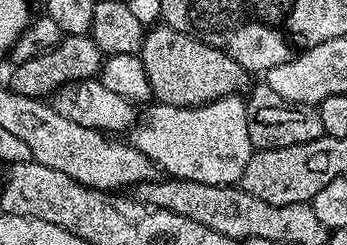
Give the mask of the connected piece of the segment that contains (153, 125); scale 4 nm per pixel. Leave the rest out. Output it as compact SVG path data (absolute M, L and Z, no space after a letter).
M239 95L235 96L223 96L217 100L211 100L209 104L203 106L197 106L194 108L179 108L178 106L170 106L169 104L161 104L159 102L152 102L147 105L148 109L143 109L142 117L139 123L131 129L130 143L132 147L137 148L142 154L146 154L146 158L152 161L153 165L157 169L160 168L166 172L169 177L178 180L193 180L194 182L202 182L203 184L222 184L225 186L236 186L239 185L242 174L246 170L246 162L250 162L250 158L253 154L253 146L250 142L250 134L248 133L248 105Z

